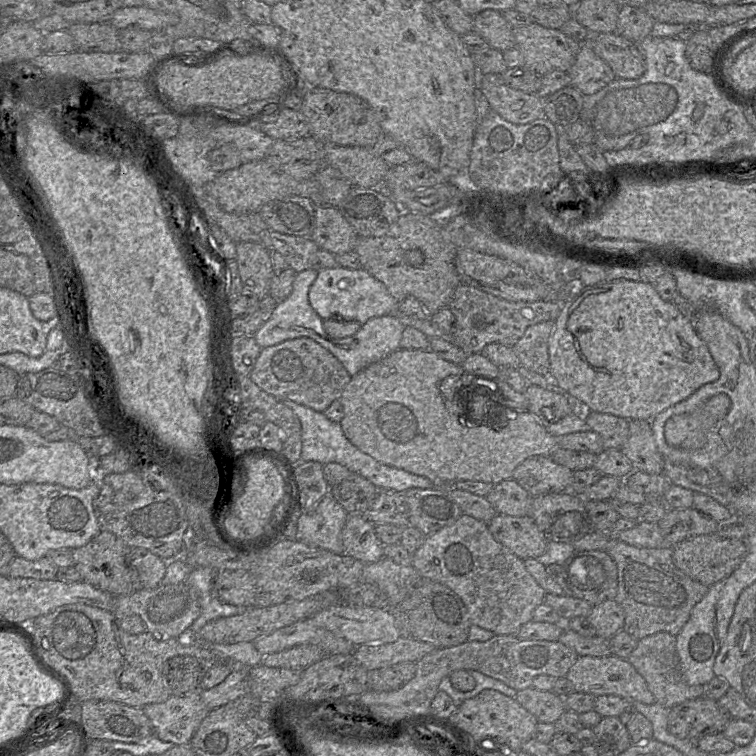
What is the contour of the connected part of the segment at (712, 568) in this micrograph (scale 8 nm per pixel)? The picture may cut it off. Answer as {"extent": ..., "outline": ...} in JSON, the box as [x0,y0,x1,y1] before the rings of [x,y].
{"extent":[673,533,747,587],"outline":[[[717,533],[703,534],[687,538],[673,547],[673,562],[677,568],[692,579],[710,587],[729,576],[747,554],[744,539],[720,536]]]}

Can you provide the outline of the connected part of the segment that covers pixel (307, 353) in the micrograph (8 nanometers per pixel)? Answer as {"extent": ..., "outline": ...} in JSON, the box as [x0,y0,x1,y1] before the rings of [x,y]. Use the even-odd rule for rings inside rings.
{"extent":[250,337,351,412],"outline":[[[308,337],[262,348],[250,373],[251,380],[276,399],[292,400],[319,412],[324,412],[334,400],[340,399],[351,377],[331,352]]]}

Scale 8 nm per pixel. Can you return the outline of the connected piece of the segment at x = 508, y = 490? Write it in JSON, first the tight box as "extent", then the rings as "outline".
{"extent":[486,478,534,516],"outline":[[[510,478],[496,484],[486,498],[497,514],[527,516],[534,497],[517,481]]]}

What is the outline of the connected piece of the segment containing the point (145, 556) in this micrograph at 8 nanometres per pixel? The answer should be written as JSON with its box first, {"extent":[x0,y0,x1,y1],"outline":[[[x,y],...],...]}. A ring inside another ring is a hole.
{"extent":[127,548,167,589],"outline":[[[131,548],[127,554],[127,565],[137,570],[142,588],[152,589],[161,585],[167,561],[145,548]]]}

